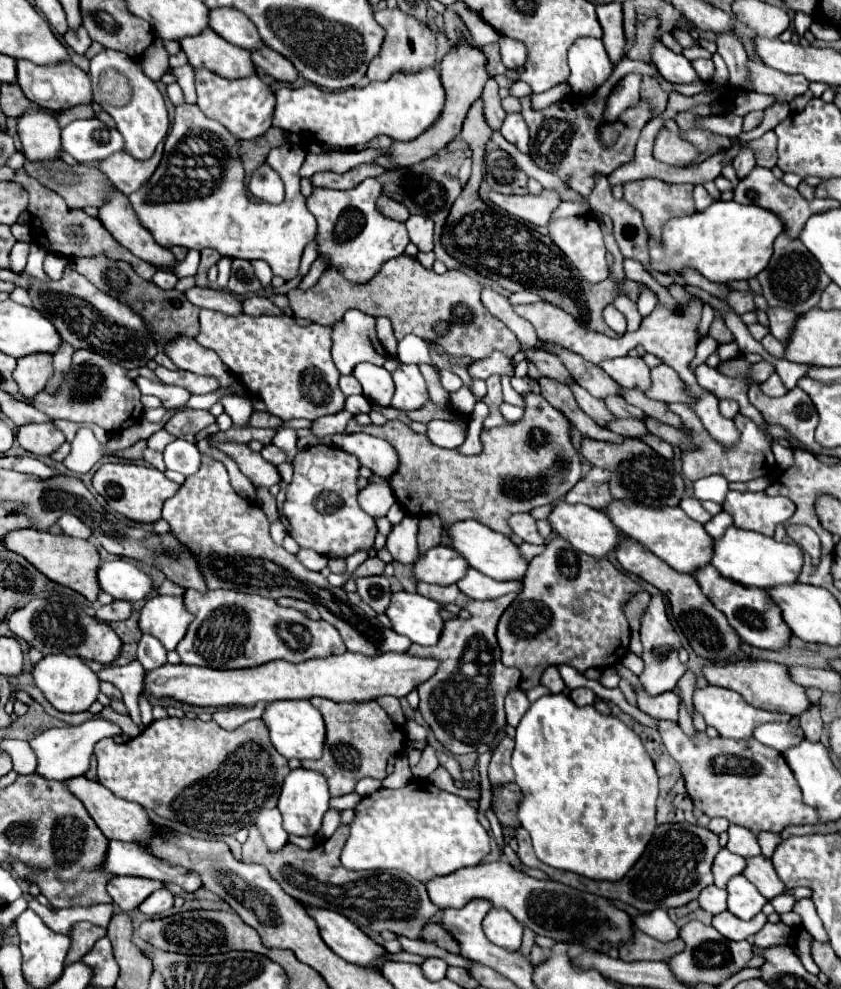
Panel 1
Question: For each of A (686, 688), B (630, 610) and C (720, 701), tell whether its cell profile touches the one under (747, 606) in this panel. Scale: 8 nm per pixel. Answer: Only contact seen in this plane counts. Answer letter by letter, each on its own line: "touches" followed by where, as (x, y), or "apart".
A: apart
B: apart
C: apart

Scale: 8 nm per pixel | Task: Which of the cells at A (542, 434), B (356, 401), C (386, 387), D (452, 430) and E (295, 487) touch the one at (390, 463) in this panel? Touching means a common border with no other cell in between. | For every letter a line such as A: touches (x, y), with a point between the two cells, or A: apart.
A: touches (387, 442)
B: apart
C: apart
D: apart
E: touches (335, 446)

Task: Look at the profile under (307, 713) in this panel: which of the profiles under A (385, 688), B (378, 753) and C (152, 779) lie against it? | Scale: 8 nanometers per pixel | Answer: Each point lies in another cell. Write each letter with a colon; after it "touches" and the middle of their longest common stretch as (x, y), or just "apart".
A: touches (289, 699)
B: touches (325, 732)
C: touches (271, 741)

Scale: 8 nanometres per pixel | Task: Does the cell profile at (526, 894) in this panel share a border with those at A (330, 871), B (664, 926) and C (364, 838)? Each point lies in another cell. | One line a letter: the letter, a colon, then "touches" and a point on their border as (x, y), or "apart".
A: touches (430, 898)
B: touches (635, 925)
C: touches (452, 872)

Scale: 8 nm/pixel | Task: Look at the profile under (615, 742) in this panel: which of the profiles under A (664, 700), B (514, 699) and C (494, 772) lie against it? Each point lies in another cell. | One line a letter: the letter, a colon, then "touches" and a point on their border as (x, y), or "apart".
A: apart
B: touches (523, 715)
C: touches (510, 760)

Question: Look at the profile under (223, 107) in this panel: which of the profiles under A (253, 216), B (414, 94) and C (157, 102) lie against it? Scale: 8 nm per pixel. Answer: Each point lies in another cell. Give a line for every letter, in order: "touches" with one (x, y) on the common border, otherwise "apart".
A: touches (218, 121)
B: touches (274, 109)
C: apart

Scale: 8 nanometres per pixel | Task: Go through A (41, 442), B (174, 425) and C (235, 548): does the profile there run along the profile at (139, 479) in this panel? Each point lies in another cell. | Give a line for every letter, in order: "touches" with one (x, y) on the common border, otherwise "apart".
A: apart
B: apart
C: touches (167, 499)

